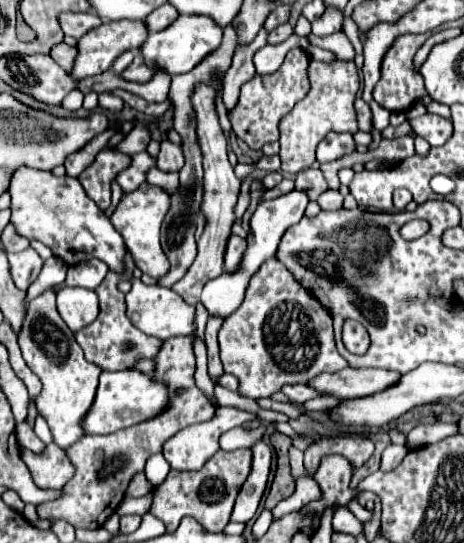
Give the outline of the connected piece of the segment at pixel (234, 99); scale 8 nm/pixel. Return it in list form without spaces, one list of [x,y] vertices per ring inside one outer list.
[[[262,29],[260,35],[256,37],[256,41],[248,47],[242,47],[242,49],[236,49],[234,57],[232,57],[232,65],[230,69],[226,71],[224,75],[224,91],[222,91],[222,103],[226,105],[226,109],[232,109],[236,103],[238,103],[238,93],[240,93],[240,87],[242,83],[246,83],[248,79],[252,79],[256,75],[256,69],[254,69],[254,63],[252,63],[252,57],[254,53],[266,45],[266,31]]]

